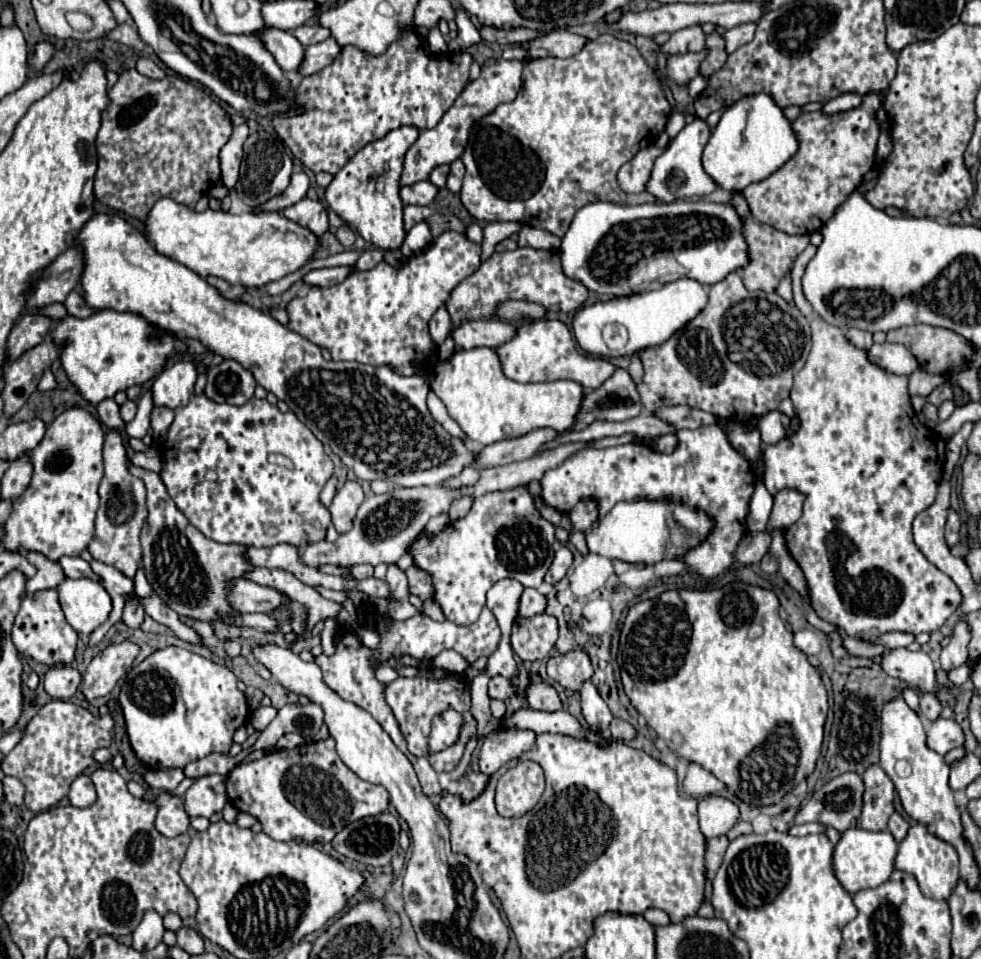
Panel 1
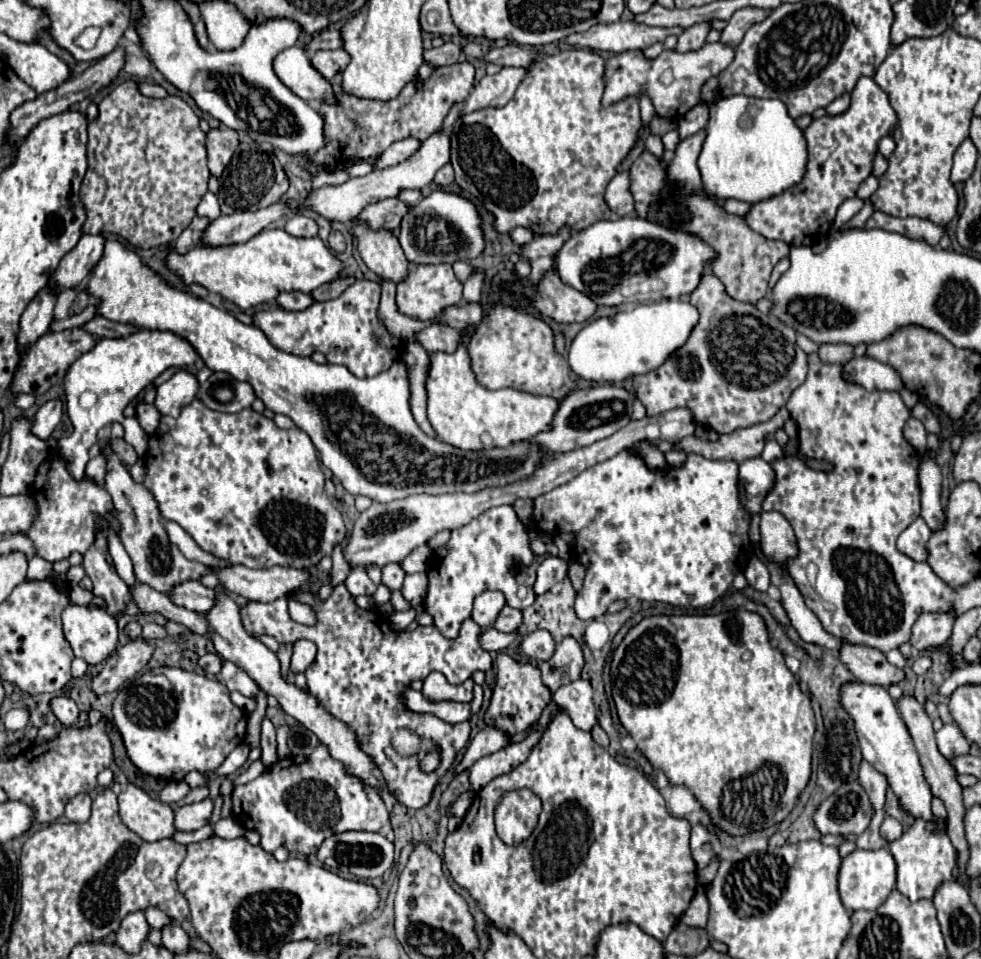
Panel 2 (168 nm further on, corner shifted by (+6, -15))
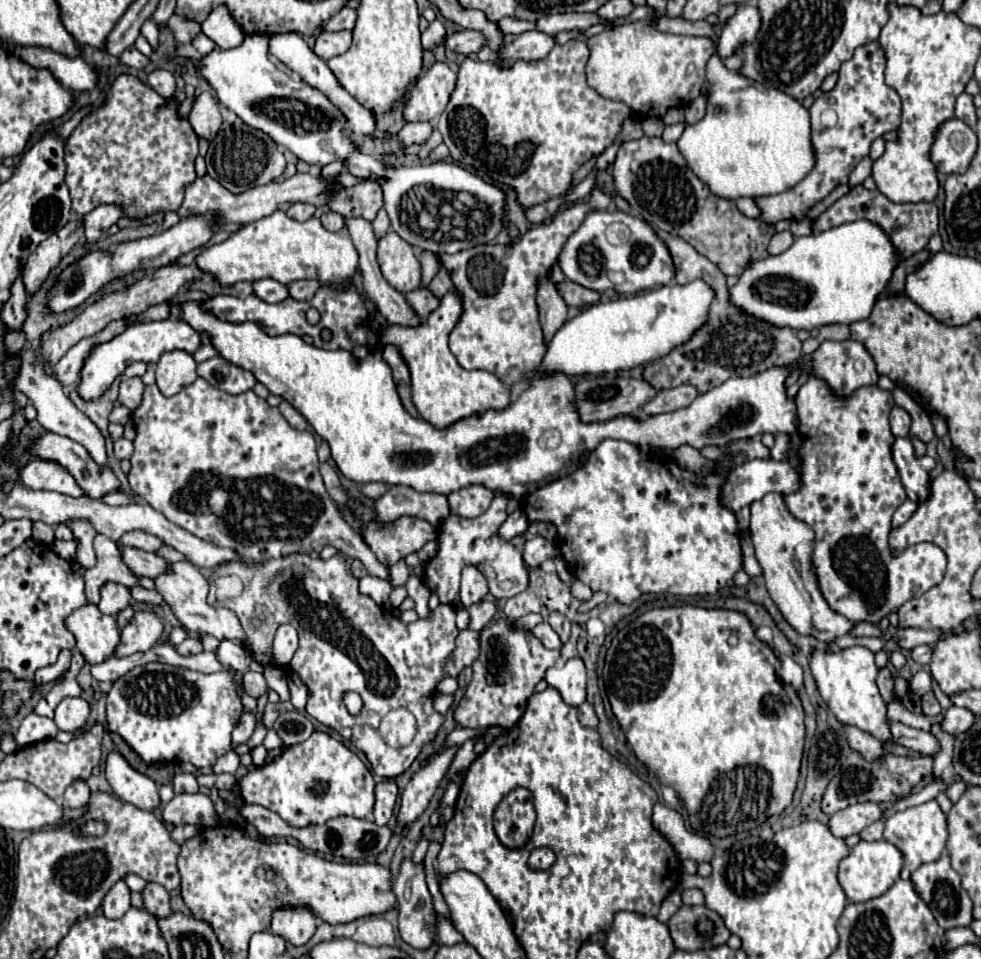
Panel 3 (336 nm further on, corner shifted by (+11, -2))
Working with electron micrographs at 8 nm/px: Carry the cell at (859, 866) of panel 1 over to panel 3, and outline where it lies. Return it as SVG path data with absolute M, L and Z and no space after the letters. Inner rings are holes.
M885 839L873 841L873 843L859 841L849 851L849 855L843 857L839 863L839 885L843 887L847 899L853 903L861 903L883 895L899 879L899 873L903 867L903 859L899 859L899 855L901 851Z

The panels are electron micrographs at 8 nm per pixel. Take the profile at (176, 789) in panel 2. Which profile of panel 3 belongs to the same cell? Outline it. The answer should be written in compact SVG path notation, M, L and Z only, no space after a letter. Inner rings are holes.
M177 773L173 777L175 793L197 793L197 779L189 773Z

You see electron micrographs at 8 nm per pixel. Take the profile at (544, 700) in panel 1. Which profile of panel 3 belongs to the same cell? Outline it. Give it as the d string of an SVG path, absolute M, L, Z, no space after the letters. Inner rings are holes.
M505 621L491 623L479 635L481 653L473 663L473 679L459 701L455 719L459 725L469 729L485 729L491 725L511 729L523 717L527 699L535 685L545 677L545 671L555 665L559 651L545 649L529 631L515 631Z

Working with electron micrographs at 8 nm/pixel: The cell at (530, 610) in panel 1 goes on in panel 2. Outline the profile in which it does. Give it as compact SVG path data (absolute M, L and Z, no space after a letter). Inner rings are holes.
M504 606L494 622L494 628L498 632L516 632L518 626L520 626L520 620L522 620L522 612L516 610L516 608L508 608Z

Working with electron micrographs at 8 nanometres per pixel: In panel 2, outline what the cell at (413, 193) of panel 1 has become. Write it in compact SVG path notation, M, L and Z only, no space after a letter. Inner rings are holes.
M386 198L376 204L368 204L354 220L364 222L372 230L394 230L400 226L400 220L408 206L398 198Z

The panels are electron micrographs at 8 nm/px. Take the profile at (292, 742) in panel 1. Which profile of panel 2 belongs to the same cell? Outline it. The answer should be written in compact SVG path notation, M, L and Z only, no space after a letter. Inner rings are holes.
M268 718L262 720L262 732L260 732L260 748L262 748L262 764L268 768L278 760L276 756L276 728Z

